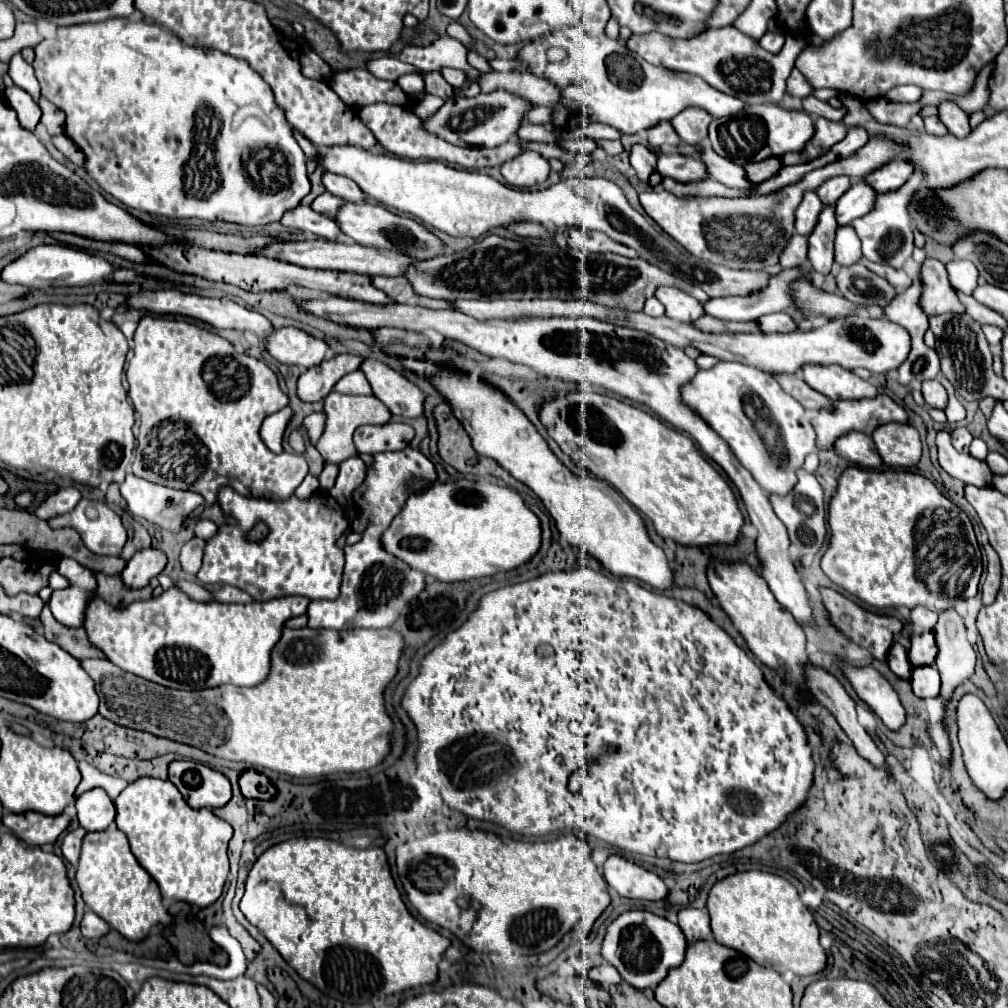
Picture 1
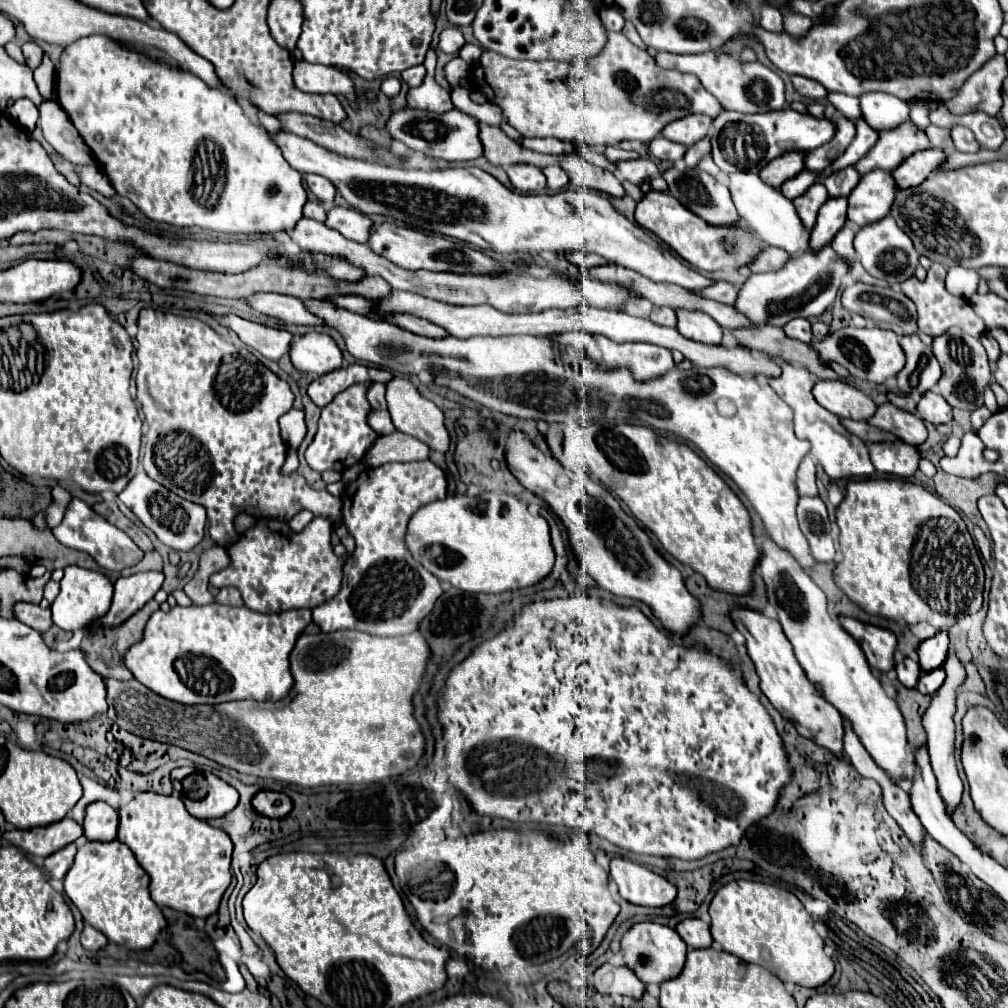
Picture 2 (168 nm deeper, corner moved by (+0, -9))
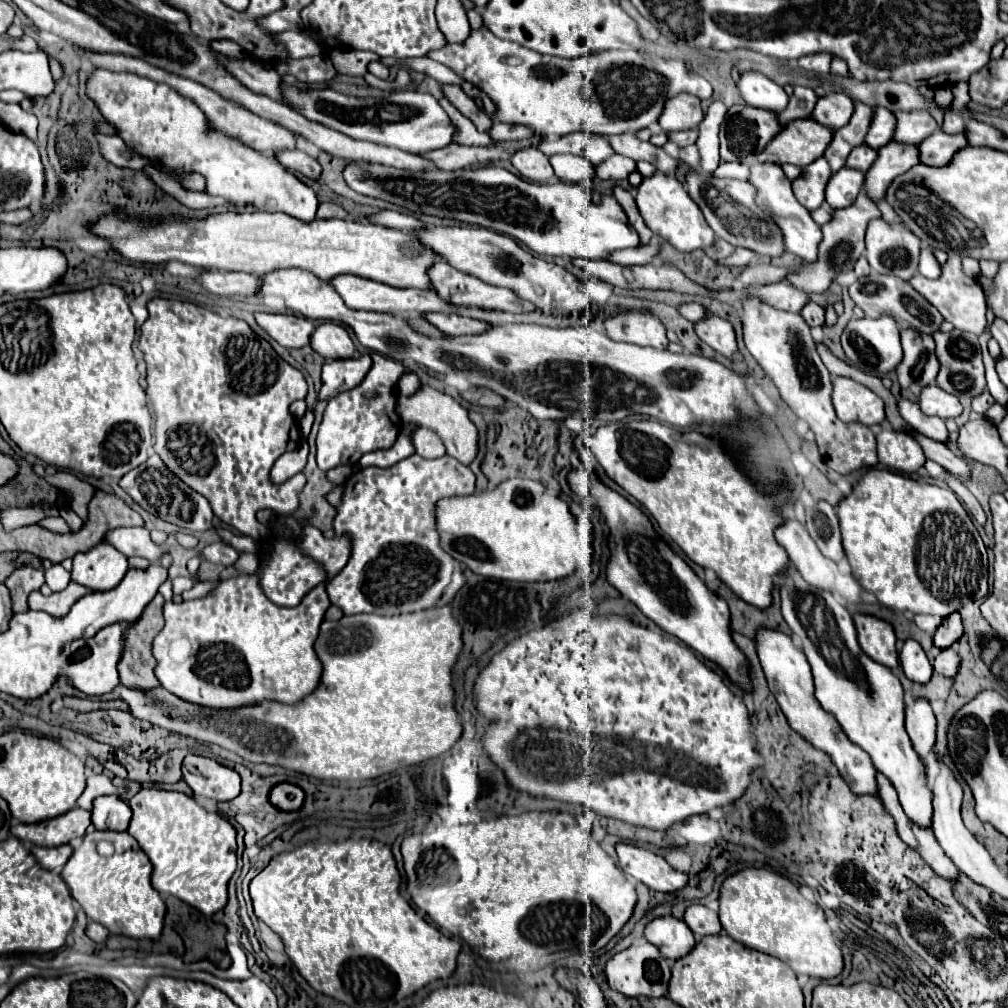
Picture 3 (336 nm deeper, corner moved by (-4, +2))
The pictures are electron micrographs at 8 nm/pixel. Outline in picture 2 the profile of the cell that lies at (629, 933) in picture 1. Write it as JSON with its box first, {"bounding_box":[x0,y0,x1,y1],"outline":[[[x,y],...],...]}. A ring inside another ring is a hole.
{"bounding_box":[622,923,686,985],"outline":[[[638,923],[624,935],[622,953],[624,953],[626,965],[630,965],[644,983],[658,985],[662,981],[668,981],[680,975],[686,961],[686,943],[670,927],[664,927],[658,923]]]}

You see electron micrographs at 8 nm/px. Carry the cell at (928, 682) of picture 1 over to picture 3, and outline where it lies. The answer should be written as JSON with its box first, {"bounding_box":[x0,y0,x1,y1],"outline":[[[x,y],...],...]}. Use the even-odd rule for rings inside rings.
{"bounding_box":[932,648,960,678],"outline":[[[952,648],[942,650],[942,652],[934,658],[934,662],[932,662],[934,672],[938,672],[938,674],[942,674],[942,676],[948,676],[948,678],[956,676],[958,664],[960,664],[960,656],[958,656]]]}

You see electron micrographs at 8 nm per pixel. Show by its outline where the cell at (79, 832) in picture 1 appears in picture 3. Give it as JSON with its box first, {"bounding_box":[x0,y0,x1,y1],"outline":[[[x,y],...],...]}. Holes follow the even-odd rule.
{"bounding_box":[30,844,74,870],"outline":[[[70,844],[56,846],[56,848],[32,846],[30,850],[38,858],[38,864],[42,864],[42,868],[46,868],[46,870],[60,870],[68,862],[68,856],[74,852],[74,848]]]}

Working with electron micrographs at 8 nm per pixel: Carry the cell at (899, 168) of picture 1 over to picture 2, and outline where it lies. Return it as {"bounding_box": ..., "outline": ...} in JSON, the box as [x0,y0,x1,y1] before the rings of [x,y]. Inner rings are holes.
{"bounding_box":[892,149,946,187],"outline":[[[924,149],[910,155],[892,175],[898,179],[898,187],[916,187],[922,183],[932,171],[940,169],[946,161],[946,153],[942,149]]]}

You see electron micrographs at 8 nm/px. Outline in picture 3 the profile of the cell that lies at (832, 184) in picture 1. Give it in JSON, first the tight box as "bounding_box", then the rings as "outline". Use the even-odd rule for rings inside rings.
{"bounding_box":[846,144,878,172],"outline":[[[862,144],[862,146],[854,148],[854,152],[850,152],[850,156],[846,160],[846,166],[854,168],[854,170],[860,170],[860,172],[868,172],[868,168],[874,164],[876,156],[878,156],[876,150],[872,150],[870,146]]]}

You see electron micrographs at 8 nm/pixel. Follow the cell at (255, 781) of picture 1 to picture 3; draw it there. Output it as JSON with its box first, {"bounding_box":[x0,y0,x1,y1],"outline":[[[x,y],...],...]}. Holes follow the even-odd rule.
{"bounding_box":[268,782,304,812],"outline":[[[282,782],[282,784],[276,784],[272,790],[270,790],[270,796],[268,796],[270,804],[276,806],[278,810],[284,810],[284,812],[292,812],[292,810],[298,810],[304,802],[304,792],[302,788],[298,788],[296,784],[288,784],[288,782]]]}

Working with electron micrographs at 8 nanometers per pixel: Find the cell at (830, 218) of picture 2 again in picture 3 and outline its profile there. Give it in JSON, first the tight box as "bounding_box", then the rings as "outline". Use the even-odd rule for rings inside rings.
{"bounding_box":[826,168,864,210],"outline":[[[842,168],[840,172],[832,174],[826,186],[826,202],[830,204],[830,208],[838,210],[850,206],[856,200],[858,192],[862,190],[862,182],[864,182],[864,174],[858,170]]]}

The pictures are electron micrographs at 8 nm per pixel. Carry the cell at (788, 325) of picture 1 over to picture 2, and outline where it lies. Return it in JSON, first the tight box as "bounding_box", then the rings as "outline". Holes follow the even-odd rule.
{"bounding_box":[784,319,812,343],"outline":[[[792,319],[790,323],[784,325],[784,331],[788,337],[810,343],[812,341],[812,325],[808,319]]]}

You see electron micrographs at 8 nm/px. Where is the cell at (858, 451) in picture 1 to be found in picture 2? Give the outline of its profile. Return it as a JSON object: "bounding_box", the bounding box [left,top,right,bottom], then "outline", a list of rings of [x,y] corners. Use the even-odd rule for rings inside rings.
{"bounding_box":[768,359,874,479],"outline":[[[776,359],[776,361],[782,369],[782,373],[778,377],[768,379],[768,385],[778,393],[778,397],[784,403],[788,403],[792,407],[792,411],[794,411],[794,431],[796,431],[798,439],[810,441],[810,445],[812,445],[810,453],[822,465],[826,475],[832,477],[832,479],[852,479],[852,477],[870,477],[870,475],[874,475],[874,465],[870,461],[866,443],[860,437],[856,437],[854,433],[850,433],[840,423],[840,417],[826,411],[814,399],[812,389],[816,385],[816,377],[804,367],[794,367],[784,359]]]}

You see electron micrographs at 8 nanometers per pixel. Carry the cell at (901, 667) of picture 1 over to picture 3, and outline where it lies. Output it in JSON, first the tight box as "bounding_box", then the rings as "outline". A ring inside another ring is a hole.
{"bounding_box":[900,640,932,684],"outline":[[[916,640],[904,642],[904,648],[900,652],[900,666],[906,678],[918,684],[926,684],[932,676],[932,664],[928,662],[928,656]]]}

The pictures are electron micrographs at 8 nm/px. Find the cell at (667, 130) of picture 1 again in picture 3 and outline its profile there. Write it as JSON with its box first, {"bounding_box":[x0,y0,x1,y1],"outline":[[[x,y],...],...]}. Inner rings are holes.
{"bounding_box":[668,128,698,148],"outline":[[[696,128],[684,130],[684,132],[670,132],[670,134],[668,134],[668,142],[674,142],[678,148],[694,144],[696,138],[698,138],[698,130],[696,130]]]}

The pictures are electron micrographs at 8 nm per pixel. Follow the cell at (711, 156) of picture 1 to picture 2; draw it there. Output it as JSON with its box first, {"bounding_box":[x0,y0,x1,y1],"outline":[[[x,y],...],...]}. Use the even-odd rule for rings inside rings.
{"bounding_box":[728,171,810,257],"outline":[[[738,171],[734,175],[728,175],[728,187],[738,213],[766,245],[780,247],[790,257],[796,257],[798,253],[804,253],[810,247],[810,229],[802,225],[792,201],[786,199],[780,189],[766,185],[760,179],[760,175],[748,173],[748,171]]]}

